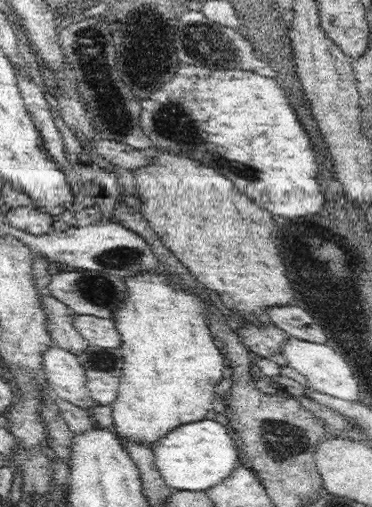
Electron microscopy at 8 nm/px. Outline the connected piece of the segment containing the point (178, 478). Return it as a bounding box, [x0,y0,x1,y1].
[154,418,241,491]

